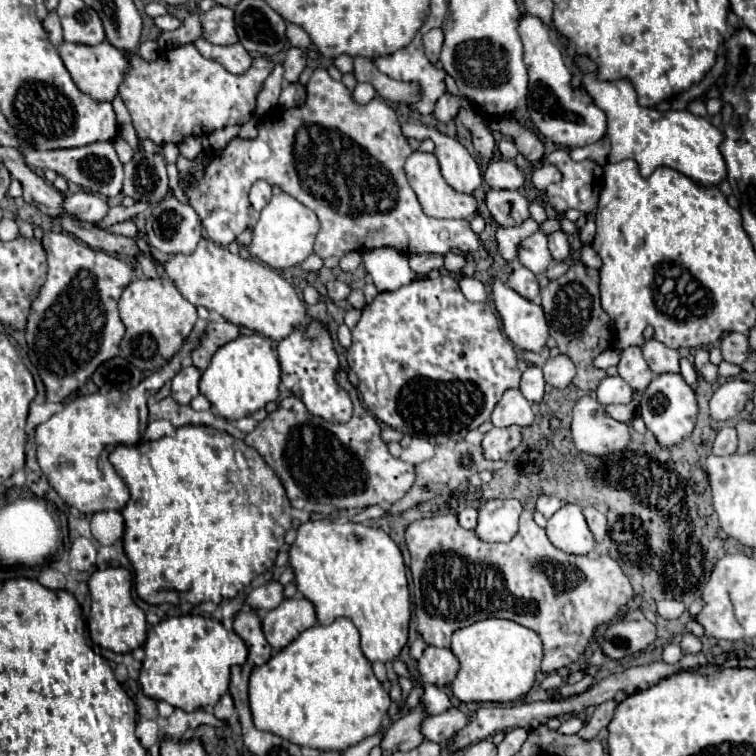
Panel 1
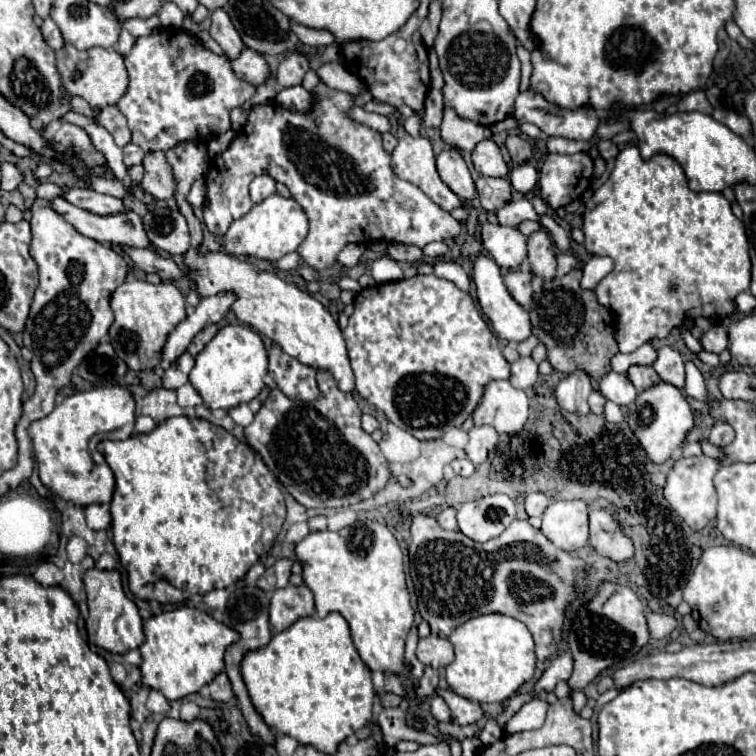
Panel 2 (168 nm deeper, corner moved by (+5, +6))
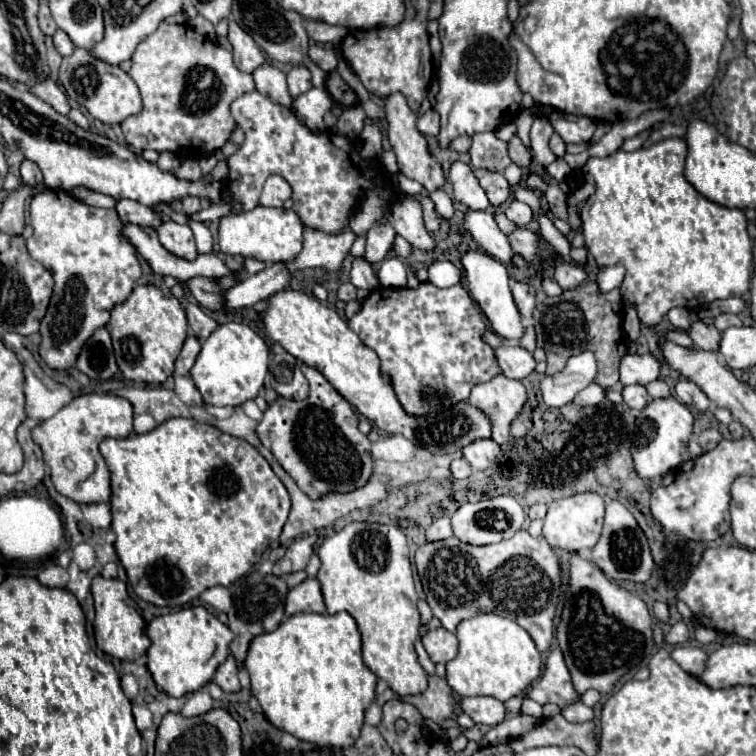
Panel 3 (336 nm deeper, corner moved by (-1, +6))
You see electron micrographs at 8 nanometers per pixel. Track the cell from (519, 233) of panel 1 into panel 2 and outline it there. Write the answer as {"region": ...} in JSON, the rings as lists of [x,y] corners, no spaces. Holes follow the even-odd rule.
{"region":[[[525,198],[513,199],[509,204],[505,204],[499,212],[497,212],[497,220],[501,226],[516,227],[525,222],[525,220],[538,221],[539,216],[533,208],[533,204]]]}

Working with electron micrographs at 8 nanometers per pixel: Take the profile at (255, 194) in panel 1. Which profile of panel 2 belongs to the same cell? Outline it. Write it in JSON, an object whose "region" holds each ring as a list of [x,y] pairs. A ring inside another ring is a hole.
{"region":[[[263,174],[263,176],[257,176],[251,182],[251,200],[253,200],[253,204],[265,200],[271,194],[275,194],[275,180],[271,176]]]}

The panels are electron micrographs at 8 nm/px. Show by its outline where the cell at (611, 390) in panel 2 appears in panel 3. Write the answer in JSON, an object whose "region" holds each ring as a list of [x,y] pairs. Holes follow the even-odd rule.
{"region":[[[639,384],[625,386],[623,388],[623,400],[625,400],[625,404],[629,408],[635,408],[635,410],[643,410],[651,402],[645,386],[639,386]]]}

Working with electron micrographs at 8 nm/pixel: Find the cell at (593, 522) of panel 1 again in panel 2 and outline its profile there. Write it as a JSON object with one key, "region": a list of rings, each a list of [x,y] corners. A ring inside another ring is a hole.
{"region":[[[605,510],[589,512],[589,532],[595,550],[611,560],[627,560],[633,556],[631,540],[621,532],[617,520],[613,520]]]}

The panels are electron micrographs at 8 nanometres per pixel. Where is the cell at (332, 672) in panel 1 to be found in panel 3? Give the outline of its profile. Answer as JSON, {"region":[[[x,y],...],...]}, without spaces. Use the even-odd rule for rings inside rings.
{"region":[[[293,614],[273,632],[263,632],[251,640],[243,666],[249,672],[253,696],[275,728],[319,746],[353,744],[359,738],[365,708],[375,700],[377,676],[361,660],[361,632],[351,614]]]}

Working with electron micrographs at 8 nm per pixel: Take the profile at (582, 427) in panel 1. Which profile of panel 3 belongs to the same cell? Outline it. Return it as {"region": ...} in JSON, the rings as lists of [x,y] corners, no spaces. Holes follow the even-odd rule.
{"region":[[[585,350],[577,356],[571,356],[565,370],[545,376],[541,380],[541,394],[547,406],[563,406],[575,398],[575,394],[587,388],[597,374],[595,356]]]}

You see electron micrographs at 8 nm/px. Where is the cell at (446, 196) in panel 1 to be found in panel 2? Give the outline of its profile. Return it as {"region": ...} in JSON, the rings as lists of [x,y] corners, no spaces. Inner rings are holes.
{"region":[[[405,130],[397,132],[399,144],[391,154],[391,168],[399,178],[419,186],[439,208],[451,212],[459,208],[461,198],[439,178],[435,154],[427,138],[411,138]]]}

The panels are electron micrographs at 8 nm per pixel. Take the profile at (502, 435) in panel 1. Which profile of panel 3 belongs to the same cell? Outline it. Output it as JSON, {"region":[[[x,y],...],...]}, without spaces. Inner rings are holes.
{"region":[[[477,440],[463,448],[463,458],[467,454],[467,462],[473,470],[487,470],[499,456],[501,448],[493,440]]]}

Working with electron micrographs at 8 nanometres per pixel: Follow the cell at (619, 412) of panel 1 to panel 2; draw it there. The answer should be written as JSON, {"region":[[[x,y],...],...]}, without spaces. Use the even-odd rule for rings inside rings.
{"region":[[[591,392],[591,396],[589,396],[589,408],[591,408],[593,414],[601,416],[603,410],[605,410],[605,402],[607,400],[601,396],[601,392]]]}

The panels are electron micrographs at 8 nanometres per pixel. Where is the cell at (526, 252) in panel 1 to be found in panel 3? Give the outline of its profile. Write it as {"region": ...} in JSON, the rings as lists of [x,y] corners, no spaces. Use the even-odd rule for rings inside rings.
{"region":[[[467,210],[463,218],[463,226],[489,256],[501,262],[511,262],[513,250],[507,242],[507,236],[499,230],[493,214],[483,210]]]}

